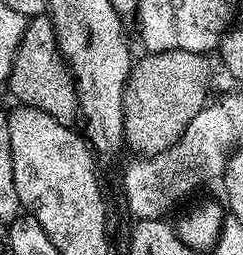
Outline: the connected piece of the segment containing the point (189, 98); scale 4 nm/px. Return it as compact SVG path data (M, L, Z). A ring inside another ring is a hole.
M169 50L159 54L147 53L133 63L130 78L124 88L125 145L134 152L147 155L168 149L184 136L192 116L196 116L208 104L206 93L210 90L210 62L206 54Z

